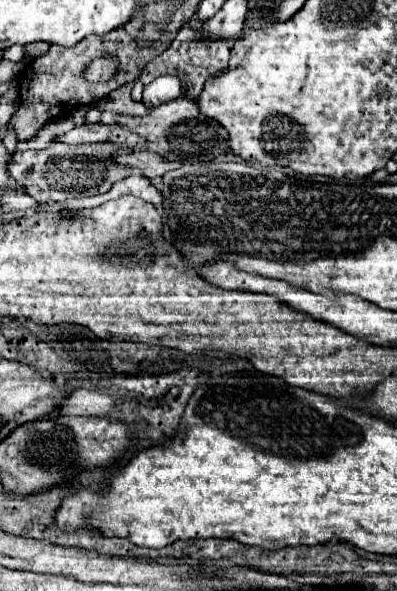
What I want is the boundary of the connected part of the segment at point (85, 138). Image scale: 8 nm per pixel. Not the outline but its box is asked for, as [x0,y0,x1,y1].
[58,121,110,145]

